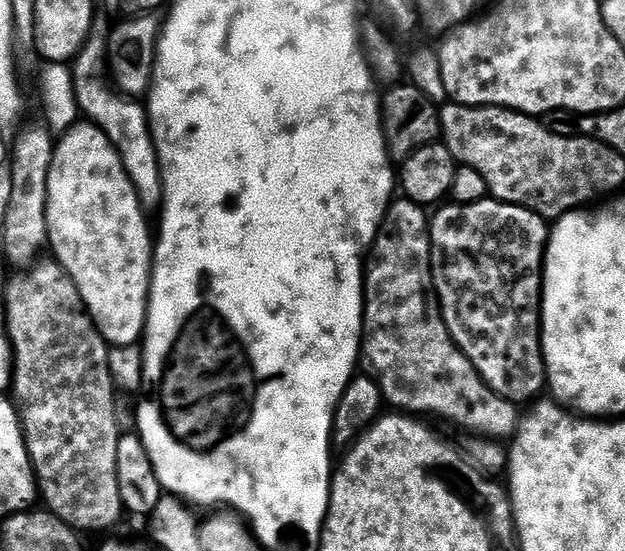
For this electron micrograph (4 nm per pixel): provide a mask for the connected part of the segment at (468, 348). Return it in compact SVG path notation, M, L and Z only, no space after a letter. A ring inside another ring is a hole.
M487 198L477 203L456 203L452 207L441 206L437 215L430 219L432 228L432 276L436 286L436 295L440 299L440 308L444 314L446 325L452 334L452 340L462 349L464 356L472 362L474 369L503 399L517 405L528 405L545 394L548 381L548 370L544 364L544 346L540 340L542 326L542 300L544 297L544 253L548 249L549 224L540 215L527 211L524 207L515 207L513 203L502 203L498 199Z

